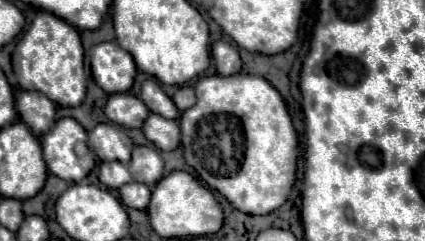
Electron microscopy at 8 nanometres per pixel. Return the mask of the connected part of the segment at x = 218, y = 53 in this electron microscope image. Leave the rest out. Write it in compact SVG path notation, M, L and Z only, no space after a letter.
M221 40L219 42L213 42L211 54L215 58L215 66L217 66L217 72L221 76L231 76L231 74L237 74L241 70L239 52L231 44L221 42Z

